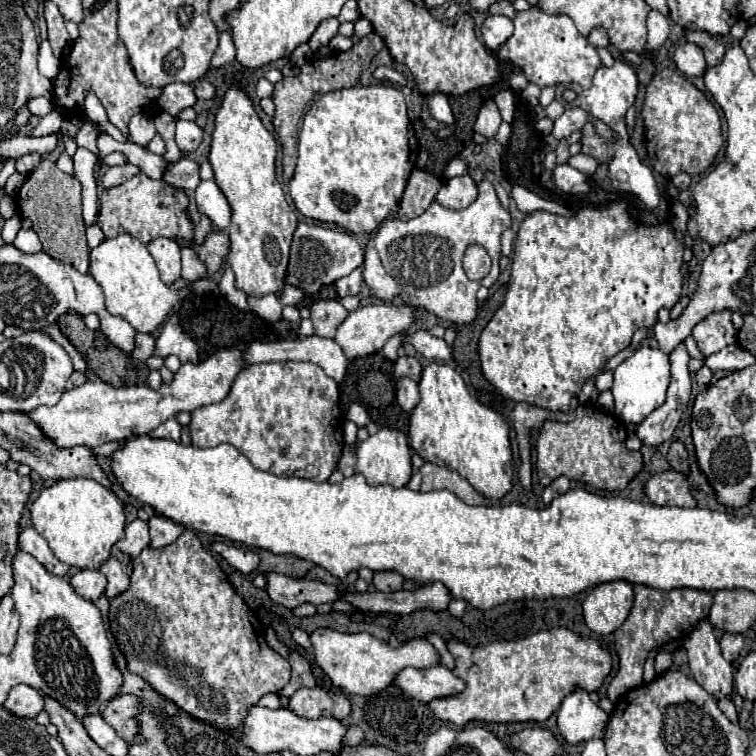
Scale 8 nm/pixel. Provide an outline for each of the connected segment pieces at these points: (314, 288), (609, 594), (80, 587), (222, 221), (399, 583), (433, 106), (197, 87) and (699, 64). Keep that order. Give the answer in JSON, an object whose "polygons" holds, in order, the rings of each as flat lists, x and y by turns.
{"polygons":[[[299,223,291,243,285,283,299,287,305,293,317,293,323,285,335,283,339,277,349,275,353,269,361,265,363,265,363,247,347,231]],[[611,581,597,585,583,601,583,617,597,635,611,635,623,625,633,605,633,585,627,581]],[[85,569,85,571,79,571,71,577,71,585,81,597,85,597,89,601,97,601,105,593,107,577,101,571]],[[213,179,201,181,201,185,195,191,195,199,199,213,209,217,213,227,217,227,217,231,227,231,231,223,231,207]],[[377,571,377,573,373,575,373,583,375,583,375,587,377,587,379,591,389,593,389,591,399,591,399,589,403,587,405,579,403,579,401,573,397,573,397,571]],[[433,93,427,97,427,107,429,107,429,113,431,117,435,117,439,123,445,123,445,125,455,125,455,117,453,117,453,111,451,111,451,105,447,101,447,95,443,93]],[[199,79,193,83,193,91,195,91,195,97,197,99,211,99,215,95,215,89,211,83,207,83,205,79]],[[681,43,681,45,677,45,673,61,675,61,677,69,683,75,687,75,687,77,701,77,705,67,707,67,703,51,697,45,693,45,693,43]]]}

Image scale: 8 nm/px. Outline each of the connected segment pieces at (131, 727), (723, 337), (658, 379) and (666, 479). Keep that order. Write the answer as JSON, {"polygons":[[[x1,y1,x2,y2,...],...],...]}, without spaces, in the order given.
{"polygons":[[[123,695,109,701,109,707,101,715,117,731,121,739,131,743,131,741,137,741,137,723,133,721,135,713,137,713,135,695]],[[721,311,709,315,705,321,697,323,693,329,693,337,697,341,697,347,705,353,717,353,723,347,737,341,737,329,731,323,731,311]],[[643,345,613,371,611,391,615,397,615,417,619,417,623,423,639,425,649,413,653,413,653,409,665,403,667,385,669,385,669,355,663,353,661,349,651,349,649,345]],[[663,471,659,475,653,475,645,483,645,493,655,505,677,505,677,507,695,505,685,475,677,471]]]}

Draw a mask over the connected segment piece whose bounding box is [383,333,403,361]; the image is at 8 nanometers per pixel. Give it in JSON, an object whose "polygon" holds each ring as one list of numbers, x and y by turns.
{"polygon":[[397,333,397,335,393,335,393,337,385,343,383,353,385,353,385,357,387,357,387,359,391,359,391,361,395,361,395,359,397,359,397,349,399,349,399,345,401,345,401,339,403,339,403,335,401,335,401,333]]}

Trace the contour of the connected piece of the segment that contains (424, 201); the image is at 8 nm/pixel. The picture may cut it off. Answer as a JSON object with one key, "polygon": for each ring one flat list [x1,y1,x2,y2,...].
{"polygon":[[415,169,409,177,407,187,405,187,403,201,399,207,399,217,403,221,419,217,435,201,435,195,439,189,441,189,441,181,437,177]]}

